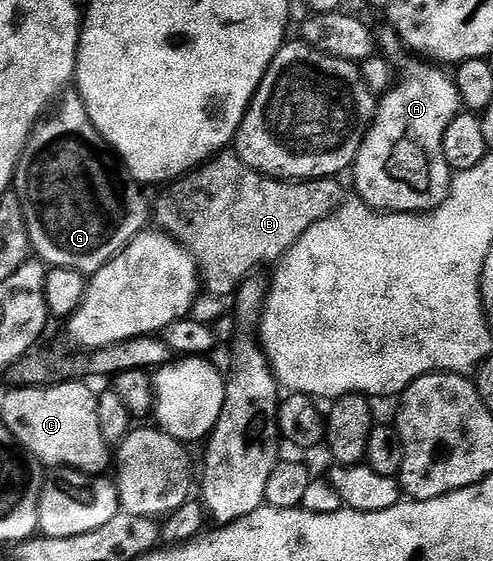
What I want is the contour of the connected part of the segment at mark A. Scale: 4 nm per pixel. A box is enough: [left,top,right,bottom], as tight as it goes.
[351,65,462,213]

